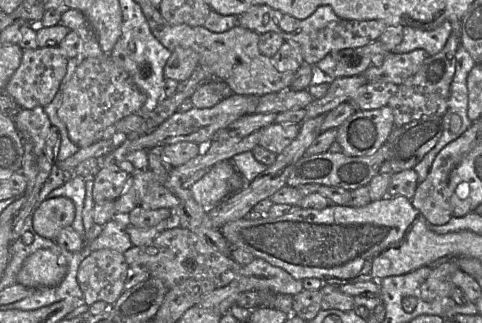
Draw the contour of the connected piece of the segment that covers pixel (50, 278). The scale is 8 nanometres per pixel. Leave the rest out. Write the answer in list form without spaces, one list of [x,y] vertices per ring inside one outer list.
[[[39,249],[24,260],[16,283],[30,289],[54,287],[61,283],[67,270],[62,257],[49,249]]]

